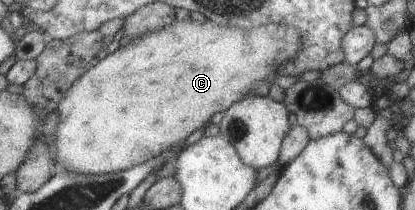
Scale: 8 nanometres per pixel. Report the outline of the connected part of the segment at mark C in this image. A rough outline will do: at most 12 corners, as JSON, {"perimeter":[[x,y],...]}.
{"perimeter":[[175,20],[56,106],[57,171],[108,174],[272,82],[292,26]]}

